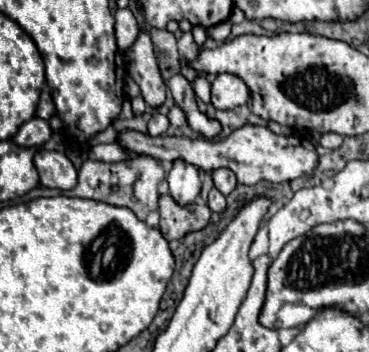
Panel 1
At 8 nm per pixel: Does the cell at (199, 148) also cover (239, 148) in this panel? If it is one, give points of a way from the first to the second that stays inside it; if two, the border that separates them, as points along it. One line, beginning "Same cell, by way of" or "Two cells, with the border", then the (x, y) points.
Same cell, by way of (235, 146)

